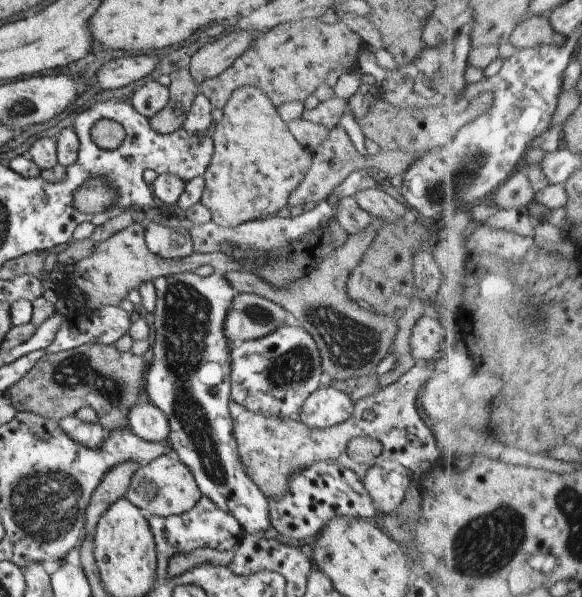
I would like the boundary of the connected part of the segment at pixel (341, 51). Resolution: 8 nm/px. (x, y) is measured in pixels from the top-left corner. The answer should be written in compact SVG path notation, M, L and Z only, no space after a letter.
M320 19L289 21L274 26L263 33L227 70L213 78L205 79L200 84L200 92L209 98L213 108L219 108L219 110L227 104L229 97L236 88L249 85L259 87L265 92L272 100L275 108L294 100L304 102L323 82L326 82L326 78L332 72L345 73L355 70L358 55L365 49L364 40L340 20L332 24L323 23Z

